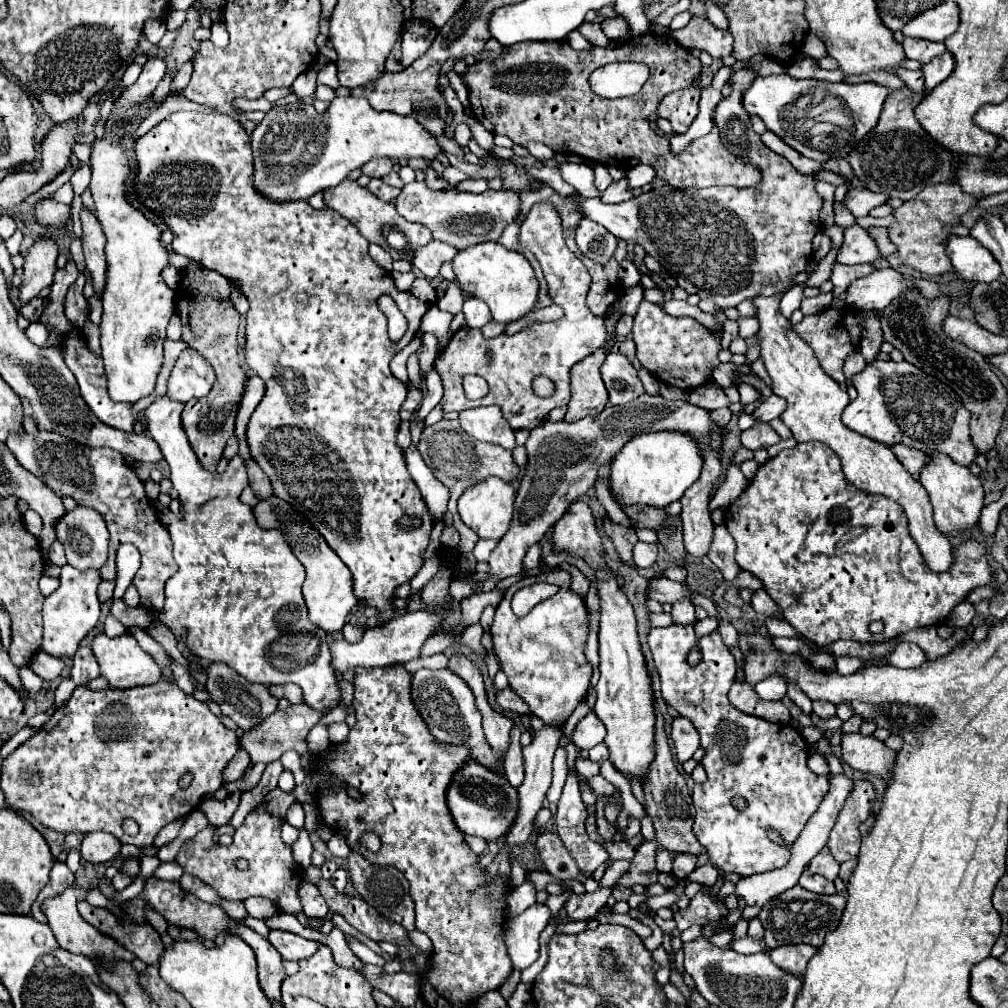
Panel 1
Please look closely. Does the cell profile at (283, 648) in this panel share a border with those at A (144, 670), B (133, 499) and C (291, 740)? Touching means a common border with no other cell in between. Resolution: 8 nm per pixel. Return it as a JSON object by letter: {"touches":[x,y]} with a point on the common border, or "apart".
{"A":"apart","B":{"touches":[173,574]},"C":{"touches":[310,707]}}

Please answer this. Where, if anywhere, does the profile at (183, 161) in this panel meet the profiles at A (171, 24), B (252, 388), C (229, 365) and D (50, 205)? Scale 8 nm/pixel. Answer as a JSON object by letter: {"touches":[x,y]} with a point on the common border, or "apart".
{"A":"apart","B":{"touches":[261,398]},"C":{"touches":[212,269]},"D":"apart"}

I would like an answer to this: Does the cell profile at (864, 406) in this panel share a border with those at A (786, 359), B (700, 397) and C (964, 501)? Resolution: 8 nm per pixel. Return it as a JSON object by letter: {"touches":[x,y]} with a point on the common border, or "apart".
{"A":{"touches":[857,432]},"B":"apart","C":{"touches":[949,458]}}

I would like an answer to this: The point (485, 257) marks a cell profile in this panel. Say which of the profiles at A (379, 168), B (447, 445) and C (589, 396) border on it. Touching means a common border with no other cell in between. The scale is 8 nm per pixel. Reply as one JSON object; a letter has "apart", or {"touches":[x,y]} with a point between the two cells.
{"A":"apart","B":"apart","C":"apart"}

